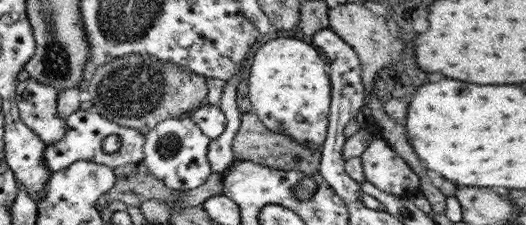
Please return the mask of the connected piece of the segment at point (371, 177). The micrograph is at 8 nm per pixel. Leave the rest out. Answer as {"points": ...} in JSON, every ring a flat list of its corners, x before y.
{"points":[[380,136,375,138,361,155,366,180,373,186,395,196,420,191,419,174,395,152]]}

